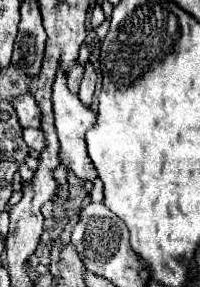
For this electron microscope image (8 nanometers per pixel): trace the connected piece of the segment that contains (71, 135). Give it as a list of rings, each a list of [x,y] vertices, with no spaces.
[[[59,68],[55,82],[53,82],[53,110],[55,110],[55,128],[59,134],[59,160],[61,164],[71,170],[77,178],[81,178],[83,182],[87,180],[95,180],[97,172],[93,172],[93,162],[87,156],[87,148],[85,148],[85,132],[95,124],[95,112],[85,106],[81,102],[81,98],[77,94],[73,94],[67,86],[67,72],[63,68]]]

